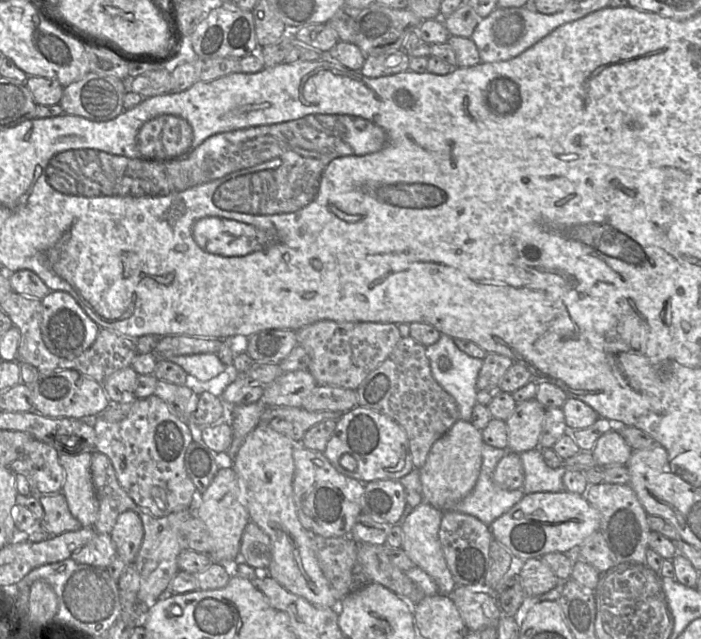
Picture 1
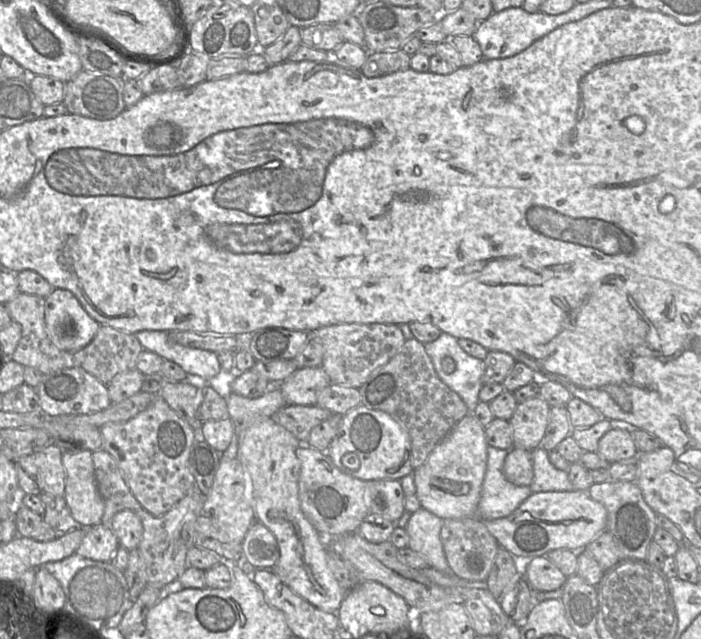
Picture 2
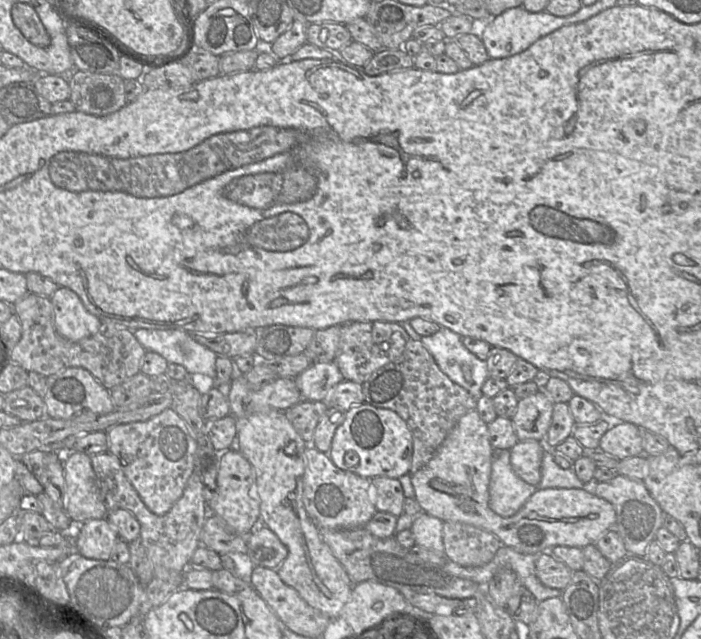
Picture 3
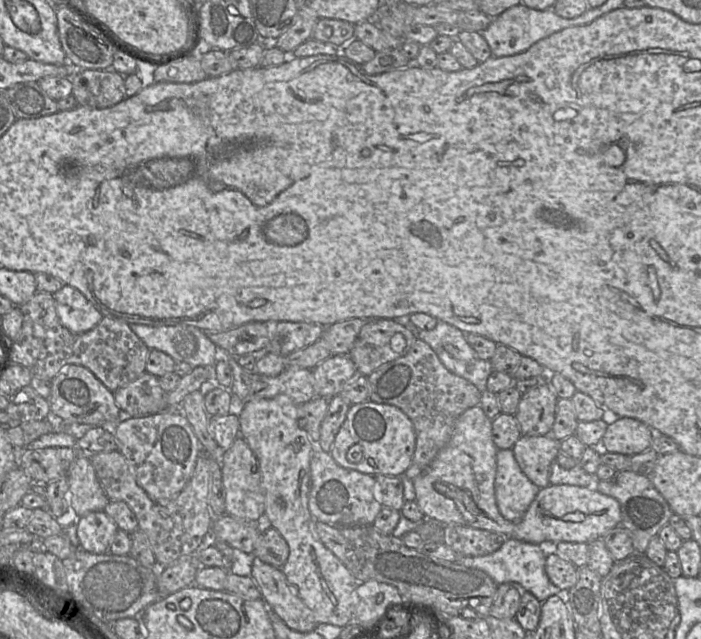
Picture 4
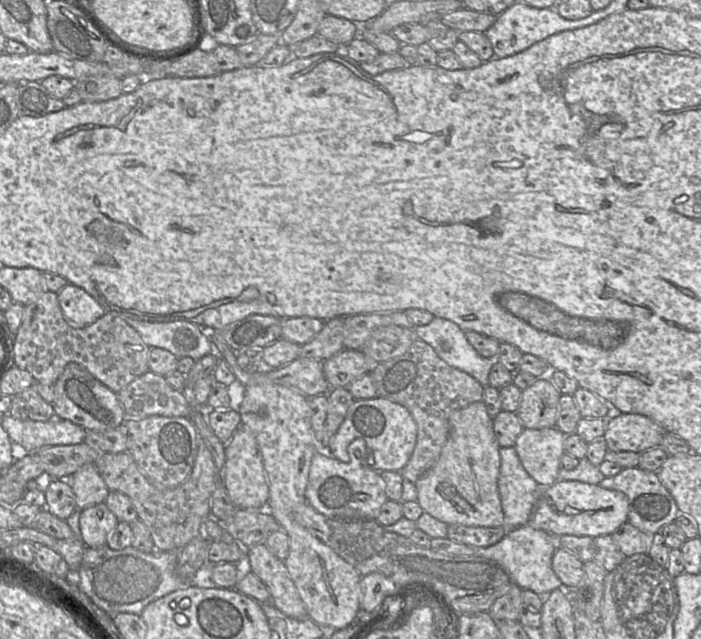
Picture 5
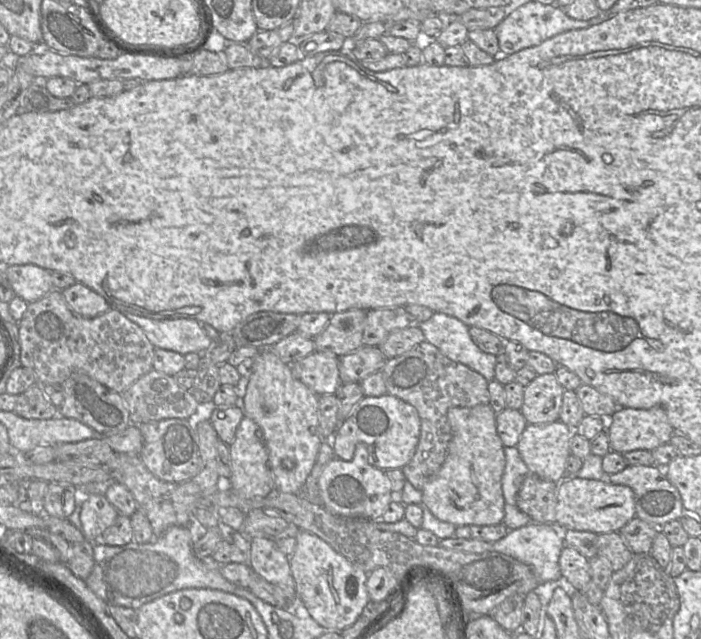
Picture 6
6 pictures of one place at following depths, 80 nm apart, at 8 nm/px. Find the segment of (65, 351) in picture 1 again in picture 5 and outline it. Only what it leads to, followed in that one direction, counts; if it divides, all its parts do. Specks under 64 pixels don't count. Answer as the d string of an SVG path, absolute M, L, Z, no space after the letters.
M67 283L58 293L64 318L73 328L83 328L101 318L105 308L81 287Z

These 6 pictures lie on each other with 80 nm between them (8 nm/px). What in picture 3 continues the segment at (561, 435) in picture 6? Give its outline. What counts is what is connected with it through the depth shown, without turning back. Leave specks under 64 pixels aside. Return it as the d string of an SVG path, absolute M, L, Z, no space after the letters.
M536 440L518 441L510 449L510 462L515 474L537 487L541 480L541 464L545 443Z

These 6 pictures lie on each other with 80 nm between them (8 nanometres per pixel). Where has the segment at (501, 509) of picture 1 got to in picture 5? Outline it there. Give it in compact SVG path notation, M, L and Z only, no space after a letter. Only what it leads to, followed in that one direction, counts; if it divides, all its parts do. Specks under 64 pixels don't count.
M500 447L498 490L505 517L505 527L526 525L541 495L541 487L523 467L516 449Z

